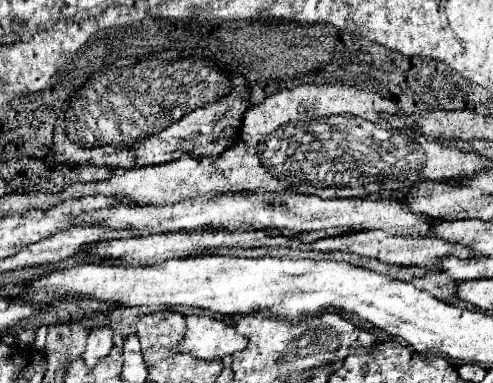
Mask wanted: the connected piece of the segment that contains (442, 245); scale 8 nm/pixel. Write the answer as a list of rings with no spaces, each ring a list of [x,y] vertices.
[[[374,230],[374,232],[370,232],[370,234],[368,234],[368,238],[362,238],[362,240],[358,240],[358,243],[356,243],[356,233],[362,232],[354,232],[347,235],[341,235],[341,237],[336,236],[317,240],[314,242],[314,250],[321,252],[334,250],[341,250],[342,252],[346,253],[358,252],[360,256],[370,256],[370,258],[376,258],[376,260],[380,260],[380,262],[386,262],[386,264],[398,264],[398,266],[420,266],[420,268],[430,268],[430,266],[436,262],[436,258],[440,258],[440,256],[446,256],[446,254],[452,254],[452,256],[458,256],[458,258],[470,258],[470,256],[476,256],[476,252],[474,252],[474,250],[470,250],[470,248],[466,248],[466,246],[462,246],[462,244],[446,242],[446,240],[442,240],[442,238],[430,238],[430,236],[406,238],[406,236],[392,236],[392,234],[386,234],[386,232],[382,232],[382,230]]]

